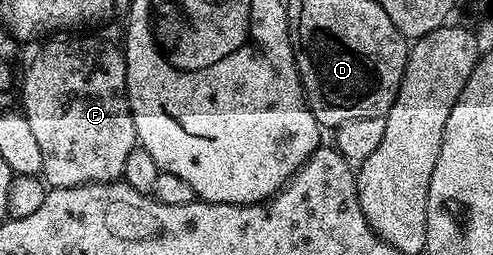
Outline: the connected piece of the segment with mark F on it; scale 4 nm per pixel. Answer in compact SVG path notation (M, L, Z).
M60 35L45 40L24 73L22 112L42 151L40 173L53 189L92 185L95 181L121 180L130 151L138 147L134 114L128 102L128 76L123 48L117 42L115 45L100 37L80 36L84 35Z

